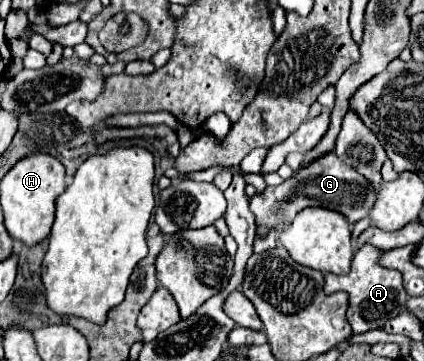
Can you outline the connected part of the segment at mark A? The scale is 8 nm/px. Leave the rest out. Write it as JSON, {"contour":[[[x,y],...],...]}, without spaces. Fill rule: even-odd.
{"contour":[[[364,244],[352,260],[352,268],[348,276],[338,276],[338,274],[326,274],[324,276],[324,290],[326,294],[346,290],[350,294],[350,308],[348,308],[348,322],[352,326],[354,334],[368,332],[372,328],[384,326],[390,318],[396,318],[404,308],[406,308],[406,290],[402,286],[402,274],[398,270],[388,270],[380,264],[380,256],[384,250],[374,248],[372,244]]]}

